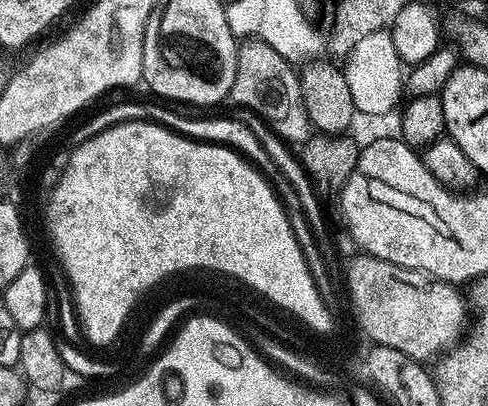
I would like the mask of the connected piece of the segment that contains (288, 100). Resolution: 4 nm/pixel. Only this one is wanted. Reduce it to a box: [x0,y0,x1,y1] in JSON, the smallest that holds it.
[228,38,311,146]

